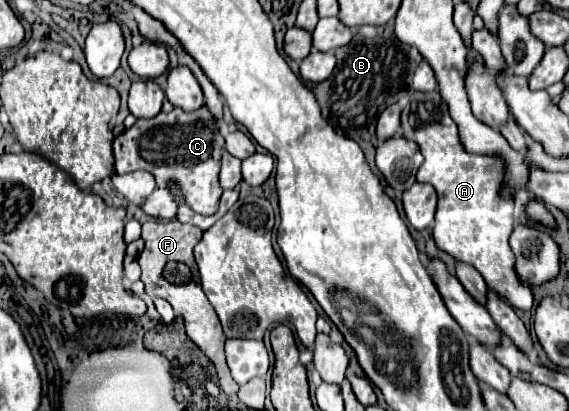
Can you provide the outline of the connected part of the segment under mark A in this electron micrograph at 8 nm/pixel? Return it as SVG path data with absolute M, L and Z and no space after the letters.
M438 91L432 93L416 93L402 109L400 117L400 127L402 127L402 137L408 141L414 141L424 157L424 163L420 165L416 173L418 183L430 183L436 189L438 195L438 209L436 209L436 223L434 223L434 241L436 247L456 261L472 265L486 281L488 289L498 293L502 299L506 299L512 307L530 311L532 307L532 289L522 285L514 273L514 253L508 247L508 237L512 233L514 225L514 201L512 199L502 199L498 197L498 185L502 183L502 161L494 161L494 157L470 157L470 153L462 153L462 145L458 145L458 131L454 127L454 121L448 115L446 105L442 103Z

